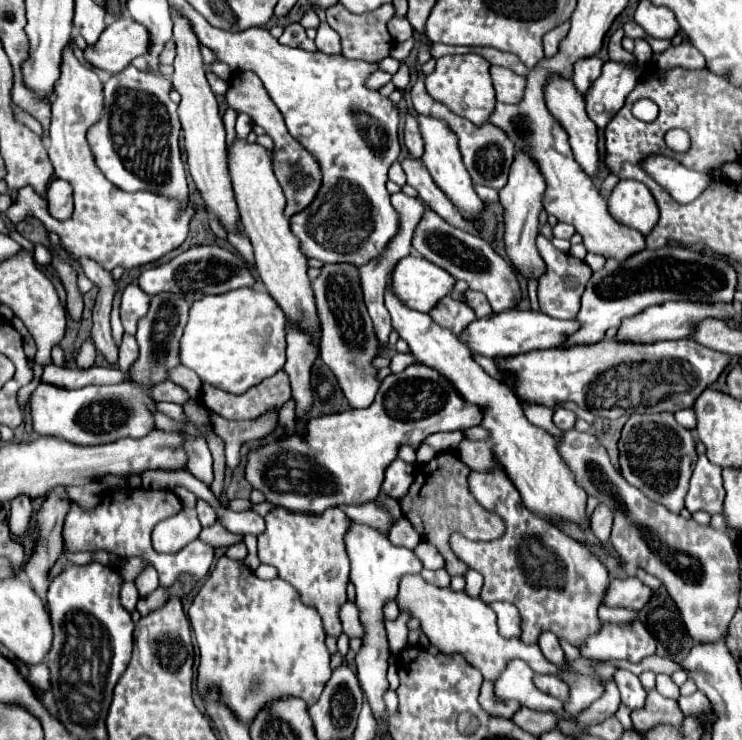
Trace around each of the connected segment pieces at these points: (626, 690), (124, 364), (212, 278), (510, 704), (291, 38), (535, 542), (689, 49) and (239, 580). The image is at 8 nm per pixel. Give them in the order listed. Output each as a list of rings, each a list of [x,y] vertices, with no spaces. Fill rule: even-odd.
[[[618,667],[618,669],[616,669],[616,677],[612,677],[612,681],[618,685],[624,705],[628,705],[630,709],[640,709],[640,707],[644,707],[646,691],[644,691],[640,679],[638,679],[634,673],[630,673],[630,671]]]
[[[124,333],[122,343],[120,343],[120,361],[118,361],[118,367],[122,371],[130,371],[130,367],[136,363],[136,357],[138,357],[136,337],[130,335],[130,333]]]
[[[218,245],[190,247],[188,251],[180,253],[172,261],[168,261],[166,265],[146,269],[138,277],[138,281],[140,281],[140,289],[144,289],[144,293],[148,293],[148,295],[162,293],[162,291],[172,291],[172,293],[184,295],[188,303],[192,303],[200,297],[206,297],[206,295],[218,295],[218,293],[226,293],[230,289],[240,289],[240,287],[252,287],[254,285],[254,277],[246,269],[244,259],[226,251],[226,249],[222,249],[222,247],[218,247]]]
[[[484,681],[482,689],[480,689],[480,705],[486,713],[490,715],[498,715],[498,717],[512,717],[520,705],[516,705],[514,701],[496,701],[496,695],[492,693],[492,681]]]
[[[294,23],[285,27],[281,37],[278,39],[283,45],[299,47],[307,51],[316,51],[314,41],[309,39],[300,23]]]
[[[502,467],[482,473],[472,471],[468,475],[468,485],[476,501],[496,513],[506,525],[504,535],[490,543],[468,541],[462,535],[450,537],[454,553],[470,565],[470,569],[484,575],[480,599],[484,603],[508,601],[516,605],[522,629],[520,641],[528,645],[536,643],[542,631],[550,631],[574,647],[580,647],[592,633],[598,633],[602,627],[598,609],[604,603],[609,576],[606,567],[592,555],[592,551],[584,543],[578,543],[548,521],[524,509],[518,489],[506,477]]]
[[[682,41],[680,45],[672,45],[664,53],[654,55],[654,63],[660,69],[670,69],[670,67],[700,69],[706,65],[704,55],[694,45],[690,45],[690,41]]]
[[[222,557],[216,563],[216,569],[206,577],[194,597],[194,603],[190,605],[188,617],[200,647],[198,691],[202,693],[204,689],[216,685],[222,691],[224,703],[242,723],[250,723],[268,701],[280,695],[302,697],[308,705],[316,703],[328,677],[332,675],[330,651],[324,643],[326,633],[316,609],[302,605],[296,589],[292,589],[286,581],[258,579],[246,565],[234,563],[228,557]]]

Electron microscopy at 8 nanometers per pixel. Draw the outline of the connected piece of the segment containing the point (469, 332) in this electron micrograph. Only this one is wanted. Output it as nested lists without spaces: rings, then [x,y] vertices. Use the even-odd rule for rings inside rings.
[[[504,311],[504,313],[492,313],[484,319],[472,321],[468,329],[464,329],[458,339],[474,353],[474,355],[484,355],[484,357],[514,357],[526,351],[536,351],[536,349],[552,349],[558,347],[564,341],[566,333],[574,333],[578,329],[578,321],[560,321],[554,317],[548,317],[544,313],[536,311]]]

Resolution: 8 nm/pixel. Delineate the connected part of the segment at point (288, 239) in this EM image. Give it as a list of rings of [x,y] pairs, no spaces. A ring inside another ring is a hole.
[[[236,137],[234,143],[228,147],[228,175],[232,179],[232,189],[234,189],[244,231],[254,247],[260,279],[264,281],[274,301],[284,309],[284,313],[288,315],[288,321],[292,319],[304,327],[308,325],[308,329],[312,331],[314,343],[318,343],[320,331],[318,331],[318,317],[316,317],[310,279],[306,275],[308,263],[306,263],[306,257],[300,253],[300,243],[292,235],[288,219],[284,217],[286,199],[280,189],[280,183],[272,173],[270,153],[258,143],[248,143],[246,139]]]

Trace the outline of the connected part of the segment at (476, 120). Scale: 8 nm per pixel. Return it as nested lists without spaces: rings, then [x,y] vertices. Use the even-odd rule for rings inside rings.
[[[476,53],[444,55],[436,61],[436,69],[426,77],[426,81],[424,81],[426,91],[434,99],[448,105],[454,113],[470,119],[474,125],[482,125],[488,121],[490,113],[494,111],[494,103],[496,103],[488,69],[490,69],[490,63]]]

